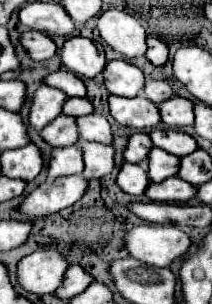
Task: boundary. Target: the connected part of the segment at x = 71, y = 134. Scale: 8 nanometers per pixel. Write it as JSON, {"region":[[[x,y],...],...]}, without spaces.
{"region":[[[60,114],[58,118],[54,118],[44,130],[42,130],[42,138],[52,144],[52,146],[72,146],[78,142],[78,124],[76,118],[68,118],[64,114]]]}

